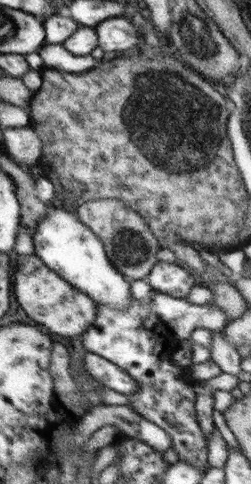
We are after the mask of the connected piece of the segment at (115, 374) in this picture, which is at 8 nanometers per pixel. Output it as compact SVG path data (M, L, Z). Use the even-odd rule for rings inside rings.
M89 351L84 354L82 360L84 360L84 368L88 370L88 374L92 374L92 378L98 380L103 386L106 385L112 390L128 396L138 393L139 384L136 384L134 378L130 378L116 364Z

